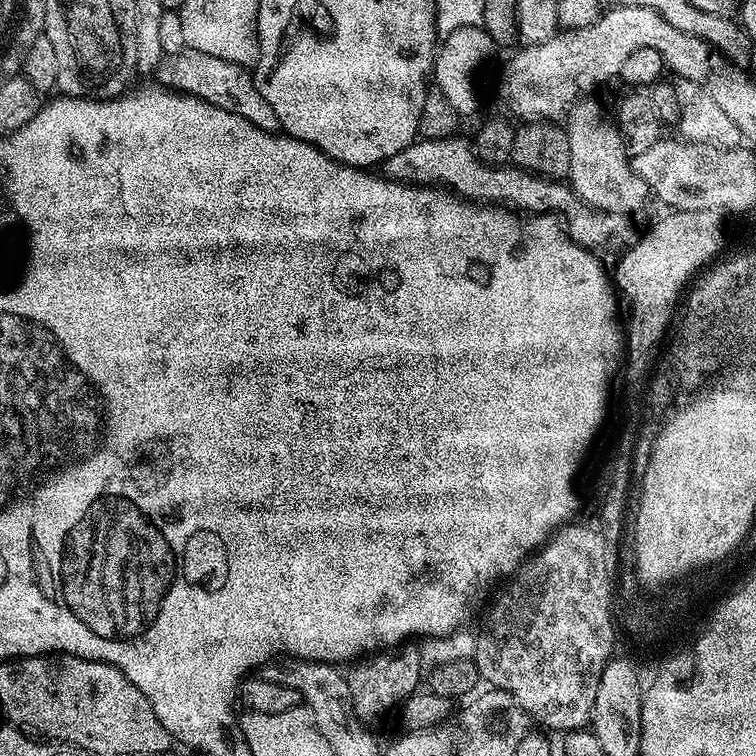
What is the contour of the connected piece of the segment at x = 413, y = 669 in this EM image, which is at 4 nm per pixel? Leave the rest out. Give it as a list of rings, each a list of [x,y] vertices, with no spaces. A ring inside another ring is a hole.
[[[400,646],[367,660],[370,661],[366,664],[365,662],[353,663],[352,672],[349,671],[347,677],[354,702],[354,714],[358,714],[358,718],[365,726],[372,726],[375,720],[382,719],[387,712],[394,711],[395,713],[406,699],[421,687],[419,685],[422,684],[419,670],[419,647]]]

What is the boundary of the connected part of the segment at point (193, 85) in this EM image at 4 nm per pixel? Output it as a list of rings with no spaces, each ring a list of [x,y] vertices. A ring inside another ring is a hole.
[[[186,47],[171,57],[170,64],[173,80],[171,83],[179,91],[202,98],[222,110],[230,110],[230,114],[238,114],[267,132],[281,131],[278,114],[274,114],[270,102],[262,98],[262,94],[256,88],[253,73],[245,65],[228,62],[226,58],[214,58],[211,54],[202,54],[202,50]]]

